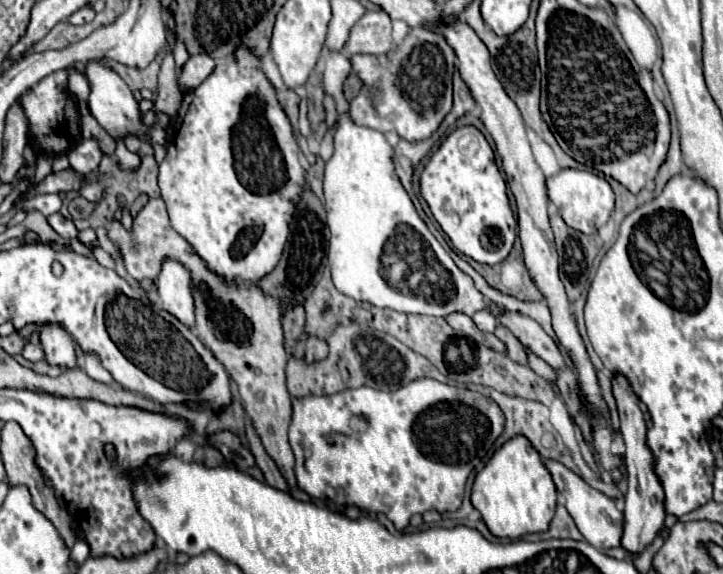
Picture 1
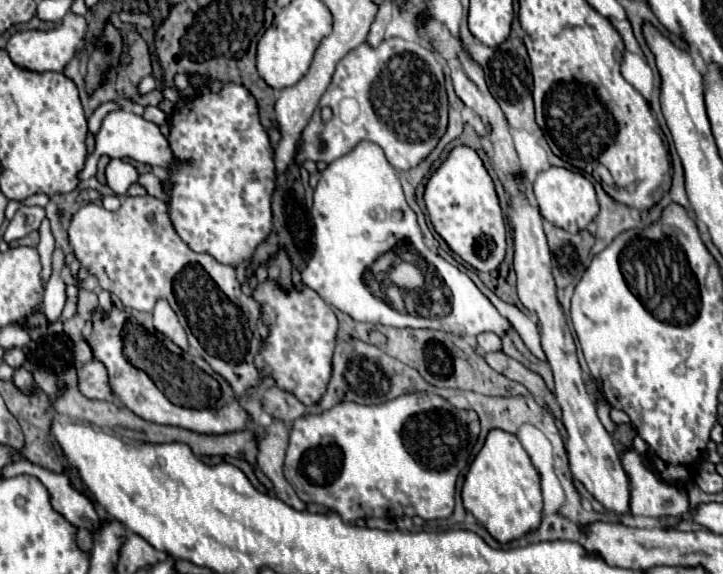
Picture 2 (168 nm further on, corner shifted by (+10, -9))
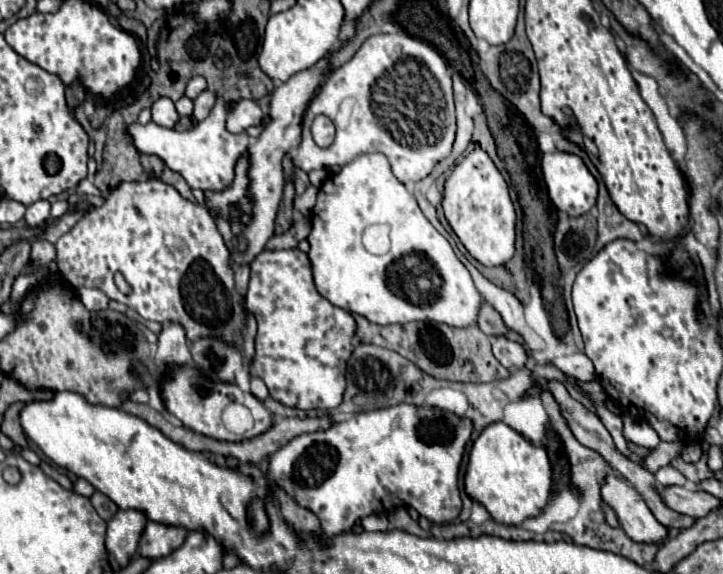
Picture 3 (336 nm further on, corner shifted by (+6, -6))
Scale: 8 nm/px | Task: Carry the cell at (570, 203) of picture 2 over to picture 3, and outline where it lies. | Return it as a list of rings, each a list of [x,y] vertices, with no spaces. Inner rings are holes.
[[[561,151],[547,153],[547,155],[543,155],[541,169],[543,169],[543,179],[545,179],[545,185],[547,185],[549,199],[559,211],[567,213],[569,217],[581,217],[595,205],[595,201],[597,201],[597,181],[577,155],[561,153]]]

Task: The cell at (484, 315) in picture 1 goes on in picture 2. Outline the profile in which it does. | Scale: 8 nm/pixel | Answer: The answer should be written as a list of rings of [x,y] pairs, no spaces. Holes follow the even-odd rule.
[[[483,332],[477,336],[477,342],[479,342],[479,348],[483,352],[499,352],[501,350],[501,338],[493,332]]]

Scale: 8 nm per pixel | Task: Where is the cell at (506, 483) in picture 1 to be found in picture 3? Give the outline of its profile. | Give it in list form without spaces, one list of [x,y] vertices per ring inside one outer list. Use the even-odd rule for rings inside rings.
[[[503,421],[487,425],[471,447],[465,493],[481,503],[497,523],[517,527],[525,519],[537,517],[551,493],[551,463],[547,451],[529,443]]]

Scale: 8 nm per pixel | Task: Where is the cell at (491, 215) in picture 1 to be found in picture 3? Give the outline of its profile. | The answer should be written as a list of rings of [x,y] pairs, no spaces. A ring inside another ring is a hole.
[[[473,149],[461,159],[445,181],[443,211],[451,229],[469,255],[485,267],[505,265],[515,253],[515,209],[503,175],[483,149]]]

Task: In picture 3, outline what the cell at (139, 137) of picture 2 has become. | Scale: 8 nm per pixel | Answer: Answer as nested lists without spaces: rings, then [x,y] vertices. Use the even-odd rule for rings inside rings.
[[[217,97],[211,113],[189,131],[167,129],[153,121],[149,121],[147,125],[141,125],[137,121],[137,123],[127,125],[127,135],[131,137],[131,141],[139,153],[157,155],[171,171],[179,173],[189,183],[189,187],[201,189],[201,191],[223,189],[233,181],[233,165],[235,165],[237,157],[249,145],[249,139],[245,133],[233,135],[225,129],[225,117],[227,117],[225,101],[221,97]]]

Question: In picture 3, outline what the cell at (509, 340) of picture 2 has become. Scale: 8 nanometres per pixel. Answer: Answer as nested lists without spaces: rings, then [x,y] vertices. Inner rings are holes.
[[[483,303],[483,307],[481,307],[477,325],[487,335],[507,335],[507,331],[509,331],[507,325],[503,323],[501,315],[491,305],[487,305],[487,303]]]

